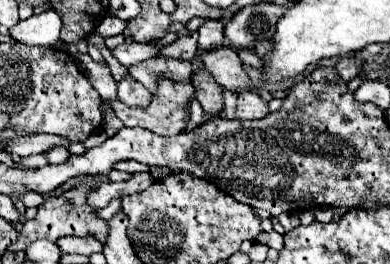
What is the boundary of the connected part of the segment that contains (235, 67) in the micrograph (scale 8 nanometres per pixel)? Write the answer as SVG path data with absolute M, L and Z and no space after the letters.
M219 46L213 50L203 50L201 60L207 72L215 78L225 90L247 90L249 78L243 70L243 64L237 52L231 46Z

